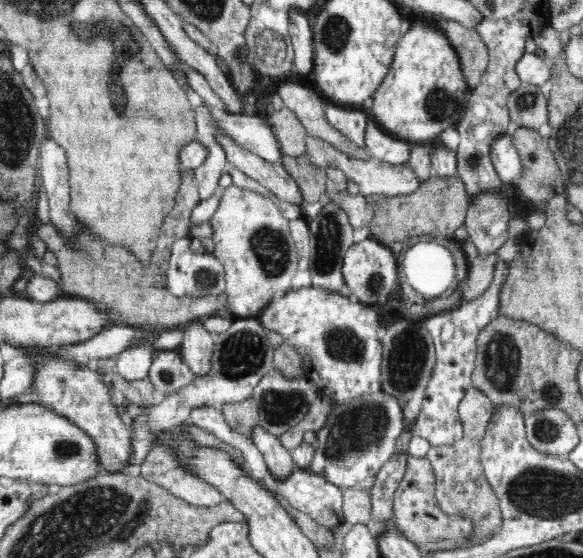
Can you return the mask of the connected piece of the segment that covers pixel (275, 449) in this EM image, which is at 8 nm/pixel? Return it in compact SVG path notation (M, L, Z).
M257 425L250 439L255 442L257 449L263 454L267 468L273 477L287 479L289 473L295 471L292 455L279 441L279 437L267 433L263 427Z

